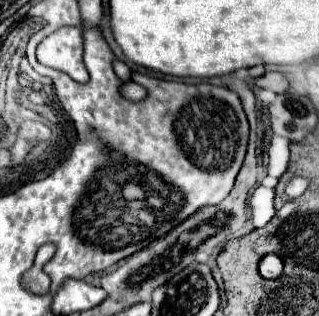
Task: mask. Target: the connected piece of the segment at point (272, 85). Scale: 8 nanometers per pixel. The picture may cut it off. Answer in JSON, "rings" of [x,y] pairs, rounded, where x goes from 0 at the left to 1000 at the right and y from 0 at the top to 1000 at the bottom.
{"rings":[[[837,228],[831,241],[806,247],[806,272],[862,285],[868,297],[887,297],[887,291],[900,291],[900,278],[906,278],[906,253],[900,253],[893,234],[881,234],[881,228]]]}

